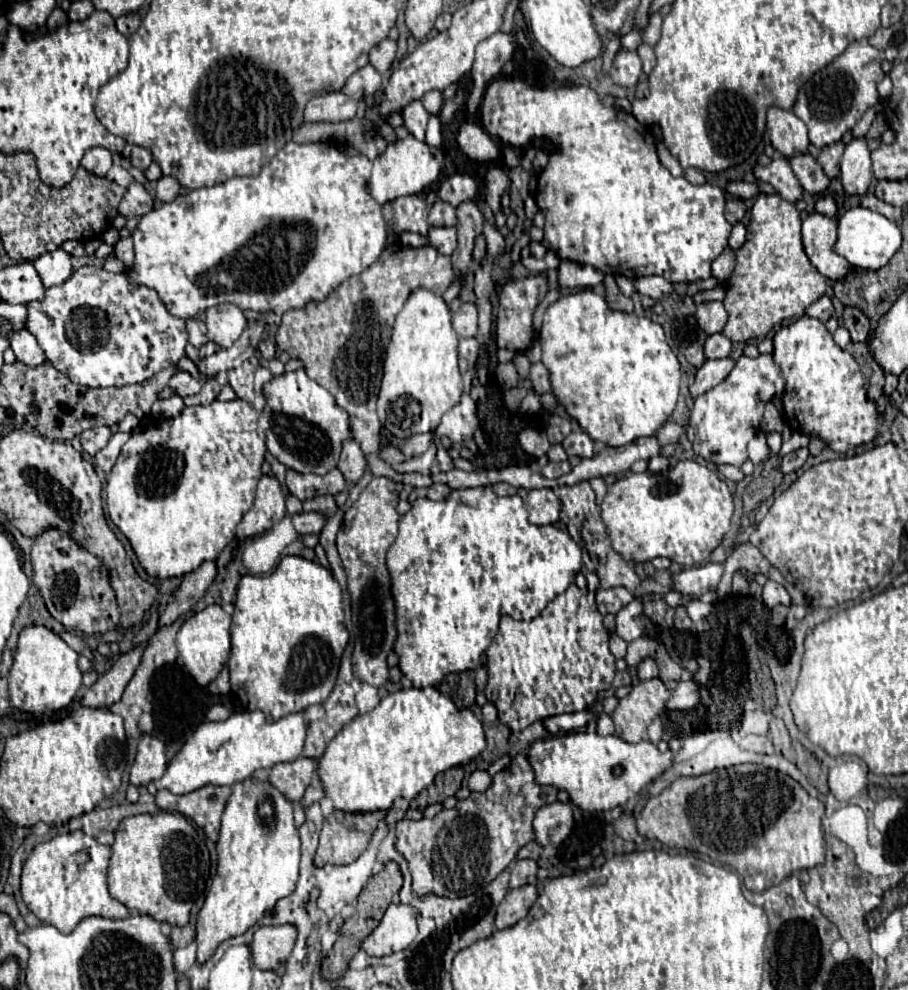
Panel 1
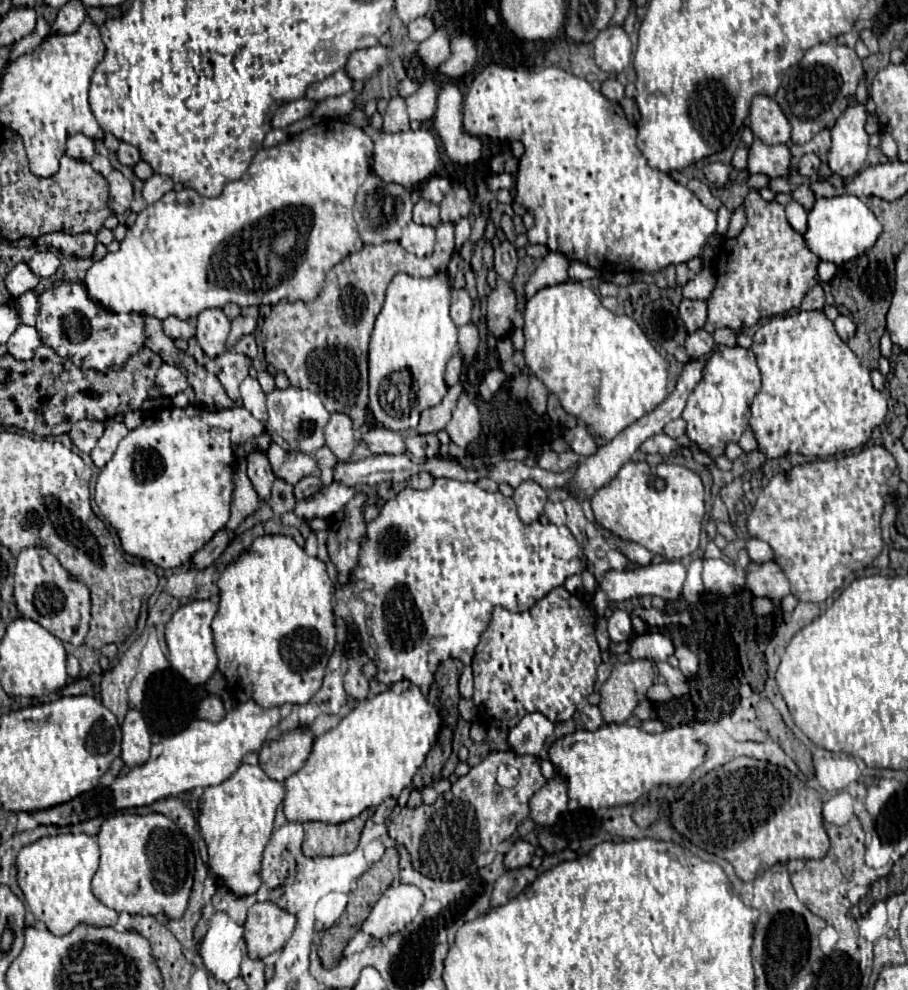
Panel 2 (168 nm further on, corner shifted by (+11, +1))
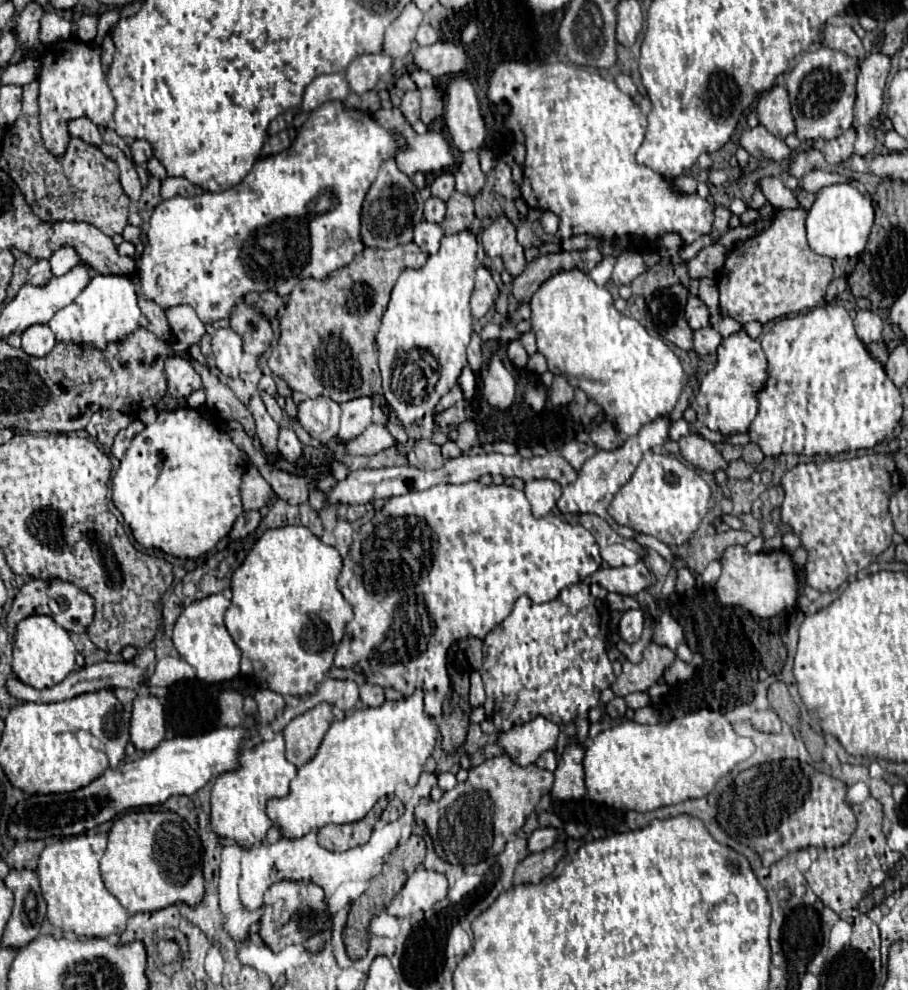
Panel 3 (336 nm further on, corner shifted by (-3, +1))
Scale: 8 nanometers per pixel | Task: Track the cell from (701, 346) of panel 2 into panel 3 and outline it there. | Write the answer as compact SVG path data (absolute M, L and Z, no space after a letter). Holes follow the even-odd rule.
M712 326L700 328L700 330L694 332L694 350L696 350L696 354L700 354L700 356L714 354L716 348L720 346L720 342L722 342L722 336L720 336L718 330L714 330Z

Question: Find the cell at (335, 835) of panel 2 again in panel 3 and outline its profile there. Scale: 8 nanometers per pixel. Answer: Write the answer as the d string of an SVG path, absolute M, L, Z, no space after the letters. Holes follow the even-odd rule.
M370 810L366 818L352 824L328 824L318 830L318 844L332 852L344 852L354 846L362 846L370 840L378 816Z

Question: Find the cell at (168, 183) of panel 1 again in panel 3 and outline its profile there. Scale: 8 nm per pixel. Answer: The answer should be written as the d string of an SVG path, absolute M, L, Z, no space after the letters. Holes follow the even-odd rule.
M166 178L160 188L160 196L164 200L172 196L194 196L194 194L196 194L196 188L186 178Z

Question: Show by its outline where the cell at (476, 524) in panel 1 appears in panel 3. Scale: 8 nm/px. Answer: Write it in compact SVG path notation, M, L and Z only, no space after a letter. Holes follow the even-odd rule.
M466 482L466 484L438 484L432 486L424 492L408 492L402 496L394 496L390 498L384 508L364 526L360 526L360 532L354 536L354 544L350 546L350 558L354 562L354 574L356 574L356 584L358 586L344 586L342 596L350 602L352 610L354 610L354 618L346 624L346 632L344 638L338 646L334 664L338 668L354 668L358 672L364 672L368 676L370 684L378 684L382 688L396 688L400 690L404 696L410 696L416 686L422 686L424 690L424 706L426 712L434 718L440 716L442 712L442 702L450 690L450 678L446 672L446 652L450 648L452 642L462 640L462 638L484 638L490 630L494 630L494 626L498 626L512 610L512 604L524 594L528 596L532 602L536 604L544 604L554 600L562 588L576 584L584 578L588 578L590 574L594 574L596 570L600 570L600 552L598 552L598 544L594 540L594 536L580 524L572 526L564 520L560 520L556 514L548 514L546 518L534 518L530 512L530 502L526 500L524 492L514 490L512 486L496 486L496 484L480 484L480 482Z

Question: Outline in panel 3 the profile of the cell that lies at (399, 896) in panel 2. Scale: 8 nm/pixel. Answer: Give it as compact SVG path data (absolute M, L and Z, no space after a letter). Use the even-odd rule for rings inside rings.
M418 866L412 876L408 876L404 888L396 894L392 904L386 908L390 916L410 918L416 912L430 910L436 902L446 898L448 882L446 876Z

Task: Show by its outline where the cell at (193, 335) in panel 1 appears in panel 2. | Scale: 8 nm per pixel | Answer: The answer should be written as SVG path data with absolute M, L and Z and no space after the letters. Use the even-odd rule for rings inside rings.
M168 316L166 320L162 320L164 324L164 334L168 334L170 338L184 338L184 340L190 340L194 336L194 326L186 320L178 320L176 316Z

